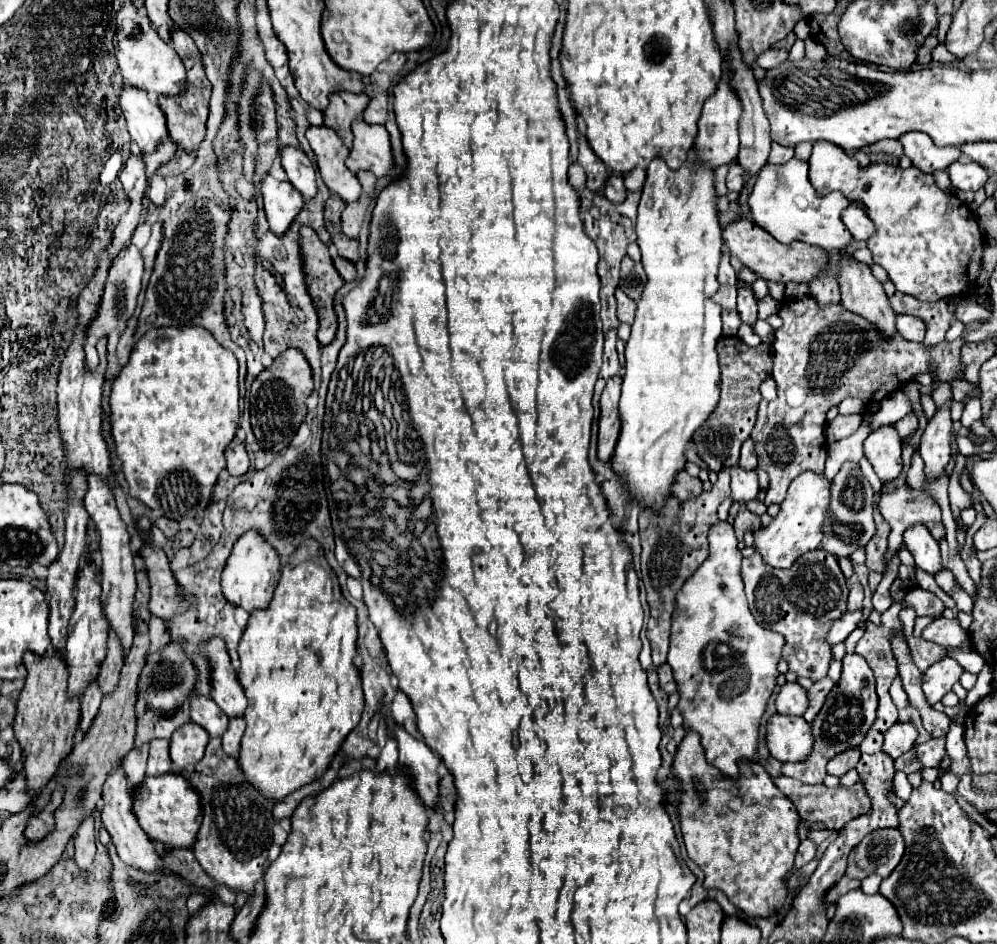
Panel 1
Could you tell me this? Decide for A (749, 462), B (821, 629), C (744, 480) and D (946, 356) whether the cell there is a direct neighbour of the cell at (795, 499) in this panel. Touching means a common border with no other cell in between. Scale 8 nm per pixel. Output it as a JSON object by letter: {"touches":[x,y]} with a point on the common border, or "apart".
{"A":"apart","B":{"touches":[772,566]},"C":"apart","D":{"touches":[795,478]}}

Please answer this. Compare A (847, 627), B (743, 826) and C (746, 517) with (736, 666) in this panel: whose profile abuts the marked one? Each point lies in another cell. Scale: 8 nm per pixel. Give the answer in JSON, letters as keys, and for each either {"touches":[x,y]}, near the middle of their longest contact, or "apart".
{"A":"apart","B":{"touches":[712,764]},"C":{"touches":[735,533]}}

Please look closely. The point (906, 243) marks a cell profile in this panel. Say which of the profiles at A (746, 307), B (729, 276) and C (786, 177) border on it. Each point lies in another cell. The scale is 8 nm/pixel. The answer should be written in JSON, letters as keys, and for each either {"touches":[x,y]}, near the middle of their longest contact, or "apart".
{"A":"apart","B":"apart","C":{"touches":[826,194]}}

